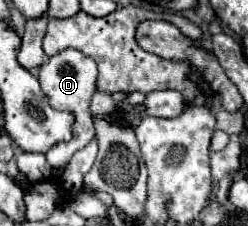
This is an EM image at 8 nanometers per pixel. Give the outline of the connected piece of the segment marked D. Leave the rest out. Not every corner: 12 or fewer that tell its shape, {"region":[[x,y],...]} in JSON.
{"region":[[65,48],[39,66],[41,90],[75,114],[73,140],[49,150],[61,168],[95,136],[97,64]]}

